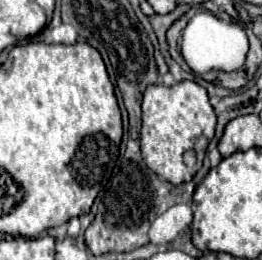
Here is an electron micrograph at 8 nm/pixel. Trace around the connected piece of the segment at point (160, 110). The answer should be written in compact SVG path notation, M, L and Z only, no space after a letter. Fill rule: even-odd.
M181 81L173 87L161 83L149 85L143 93L143 127L141 127L141 153L147 167L173 185L181 185L193 179L203 163L209 141L215 137L217 115L209 103L207 89L197 81ZM185 153L195 153L195 167L185 163Z

